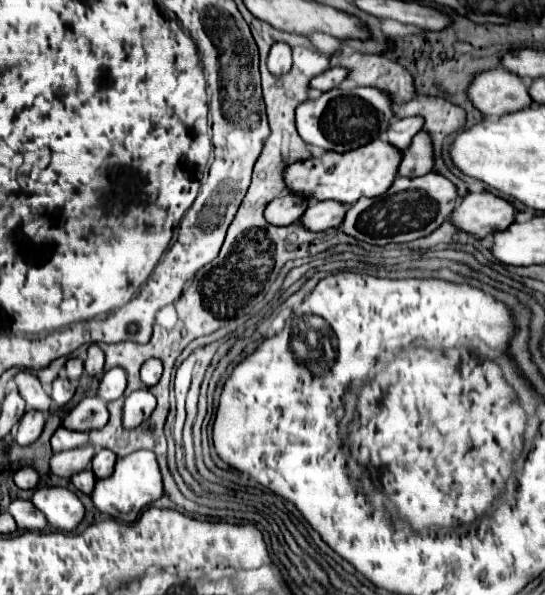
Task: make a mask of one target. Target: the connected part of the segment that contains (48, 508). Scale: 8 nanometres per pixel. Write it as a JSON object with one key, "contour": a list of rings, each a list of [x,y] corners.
{"contour":[[[61,486],[37,488],[31,502],[45,514],[47,522],[63,532],[71,532],[85,516],[85,508],[75,492]]]}

